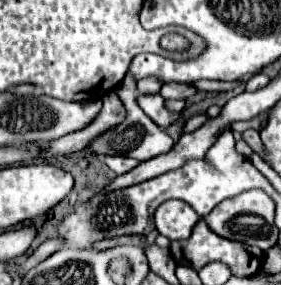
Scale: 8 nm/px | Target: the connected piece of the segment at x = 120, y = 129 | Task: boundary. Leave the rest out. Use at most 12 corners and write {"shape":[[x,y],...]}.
{"shape":[[123,78],[117,96],[125,120],[87,148],[139,162],[171,150],[173,140],[137,104],[137,84]]}

